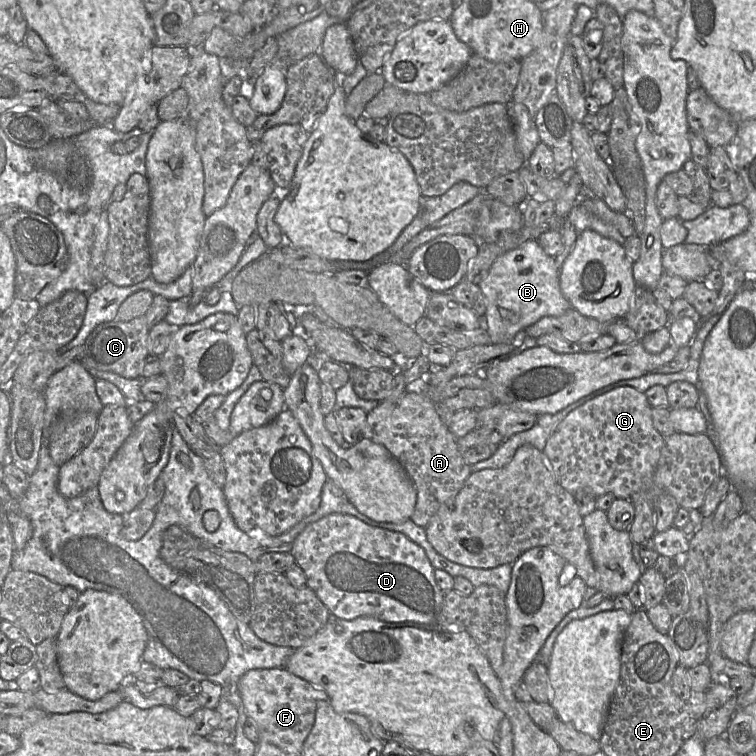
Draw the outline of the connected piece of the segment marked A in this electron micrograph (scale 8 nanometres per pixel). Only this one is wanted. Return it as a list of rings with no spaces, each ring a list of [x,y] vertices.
[[[415,389],[407,391],[399,401],[383,400],[368,412],[364,438],[383,445],[406,471],[417,490],[411,519],[423,528],[441,505],[452,506],[472,473],[458,450],[457,439],[439,417],[436,405]]]

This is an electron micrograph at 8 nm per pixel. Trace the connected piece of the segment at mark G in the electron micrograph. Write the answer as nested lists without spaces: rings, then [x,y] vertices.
[[[623,386],[615,388],[599,397],[596,397],[570,412],[552,432],[551,436],[547,440],[543,453],[547,457],[552,467],[557,482],[573,496],[576,491],[584,490],[588,493],[593,494],[595,497],[599,497],[607,493],[612,493],[616,498],[630,500],[633,494],[641,490],[645,490],[650,486],[663,444],[664,438],[660,435],[660,433],[655,429],[653,425],[651,418],[651,406],[647,402],[645,394],[632,387]]]

